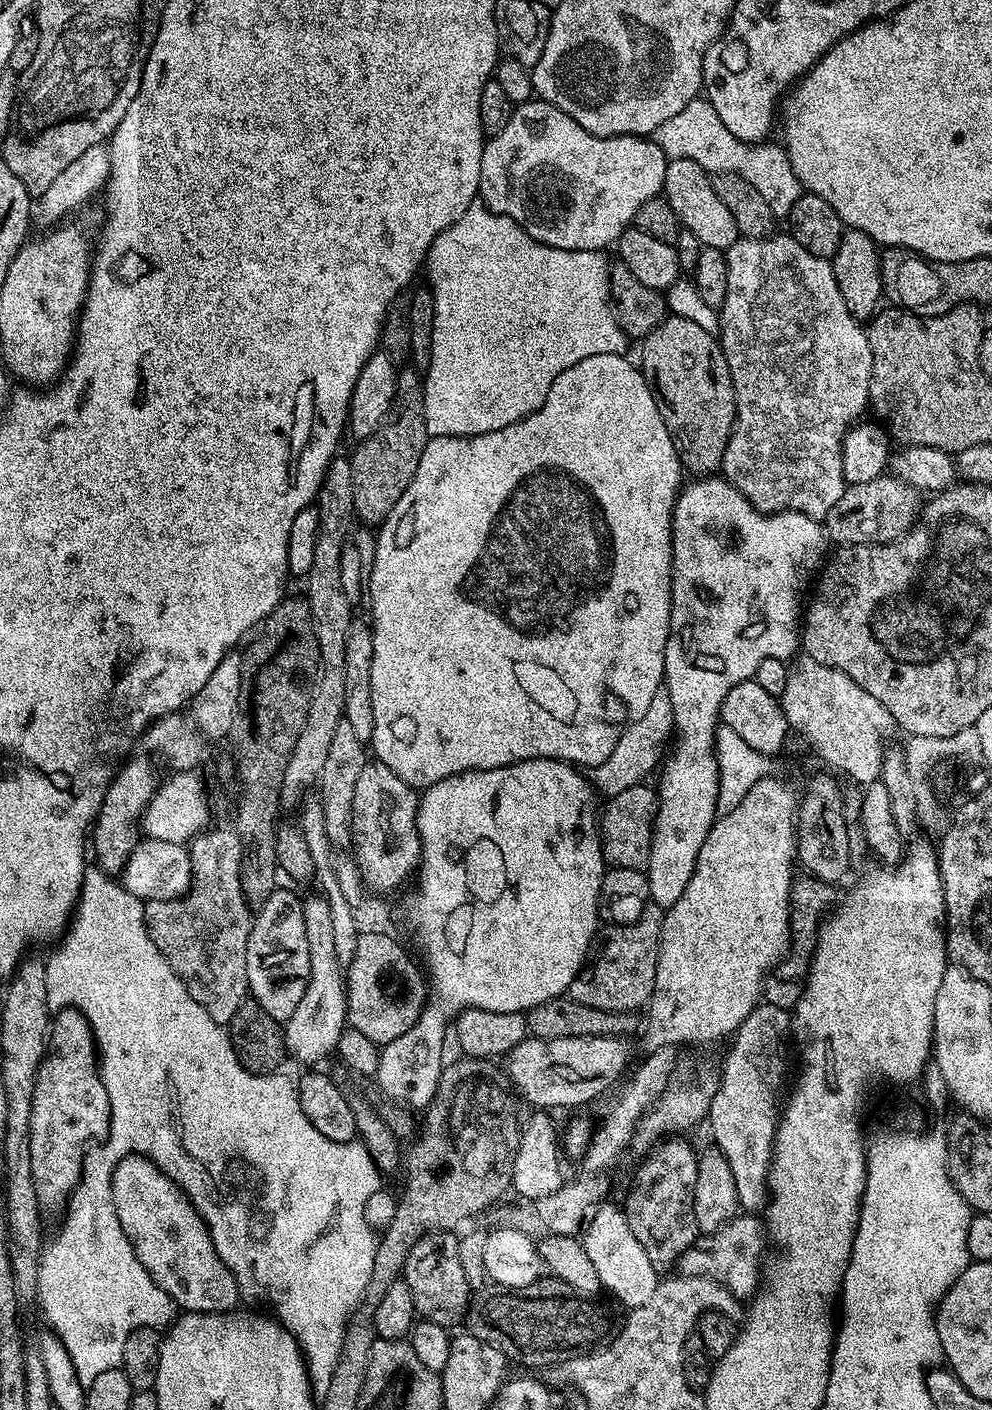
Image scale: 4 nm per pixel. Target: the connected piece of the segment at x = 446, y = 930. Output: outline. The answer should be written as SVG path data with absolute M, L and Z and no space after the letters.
M523 760L510 766L502 766L494 770L481 772L463 772L457 776L446 778L442 782L432 784L423 789L418 806L418 834L422 842L418 877L420 885L416 888L416 897L412 900L412 909L408 916L412 919L412 932L416 935L416 944L424 951L423 963L426 965L426 976L430 981L430 999L425 1003L422 1014L414 1026L402 1038L394 1038L394 1042L383 1045L380 1049L380 1061L374 1077L374 1083L396 1104L405 1104L408 1108L423 1110L434 1098L436 1087L440 1081L446 1063L444 1057L444 1039L449 1039L450 1022L455 1021L461 1011L466 1008L481 1008L491 1012L522 1012L538 1006L542 1002L561 999L567 993L570 982L584 967L590 956L590 949L598 936L596 919L600 916L602 901L600 887L606 871L604 848L600 844L600 825L598 823L597 793L594 791L589 777L583 771L562 760Z

